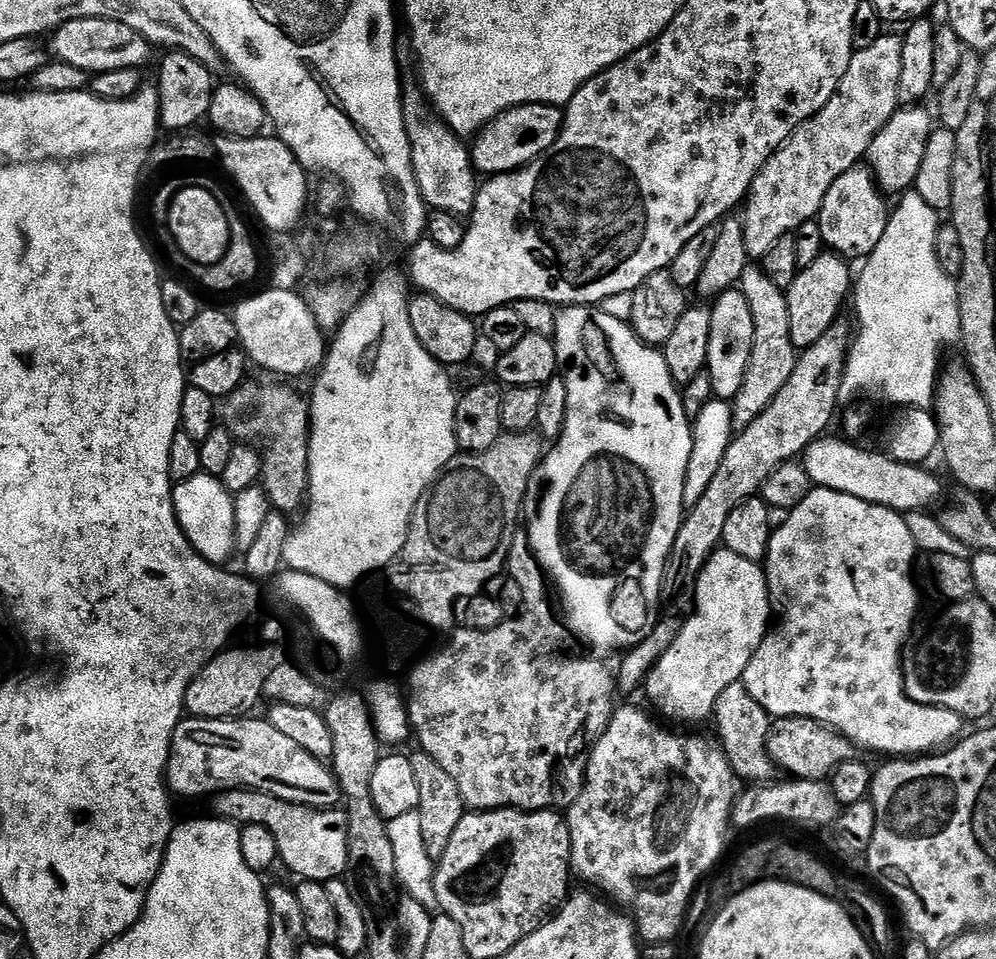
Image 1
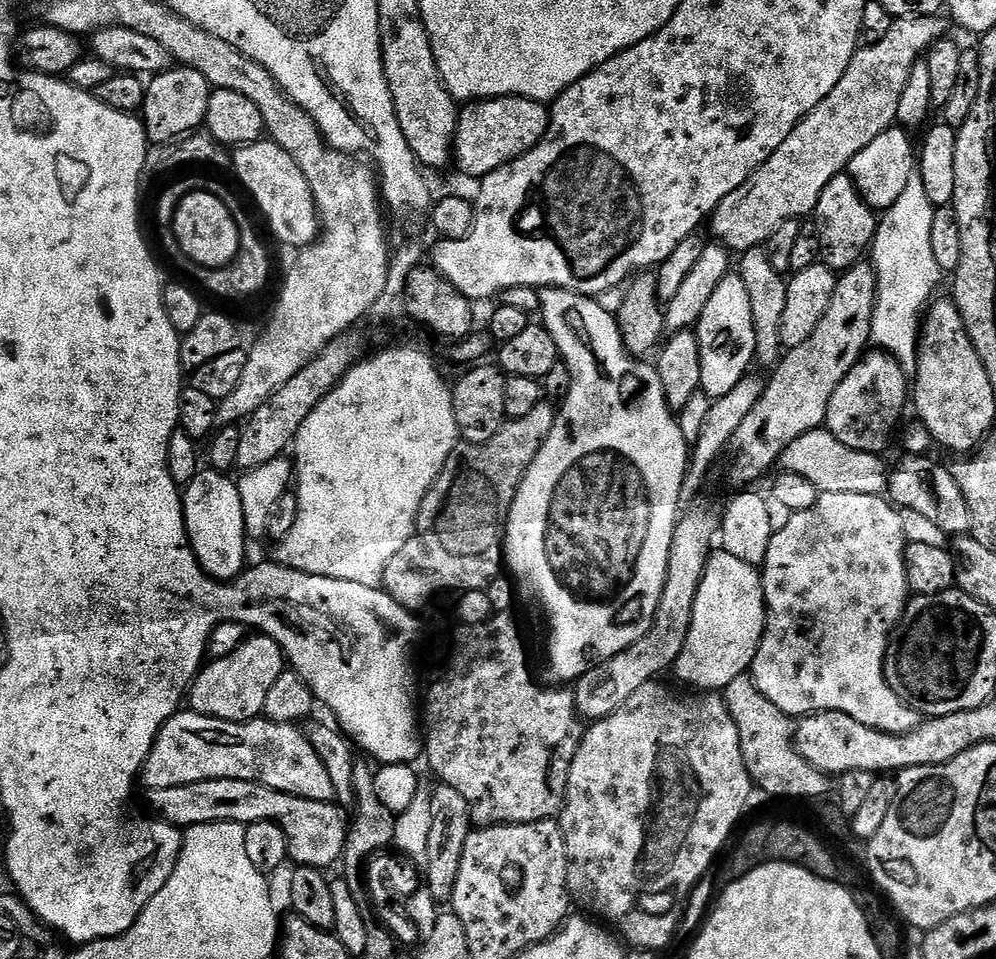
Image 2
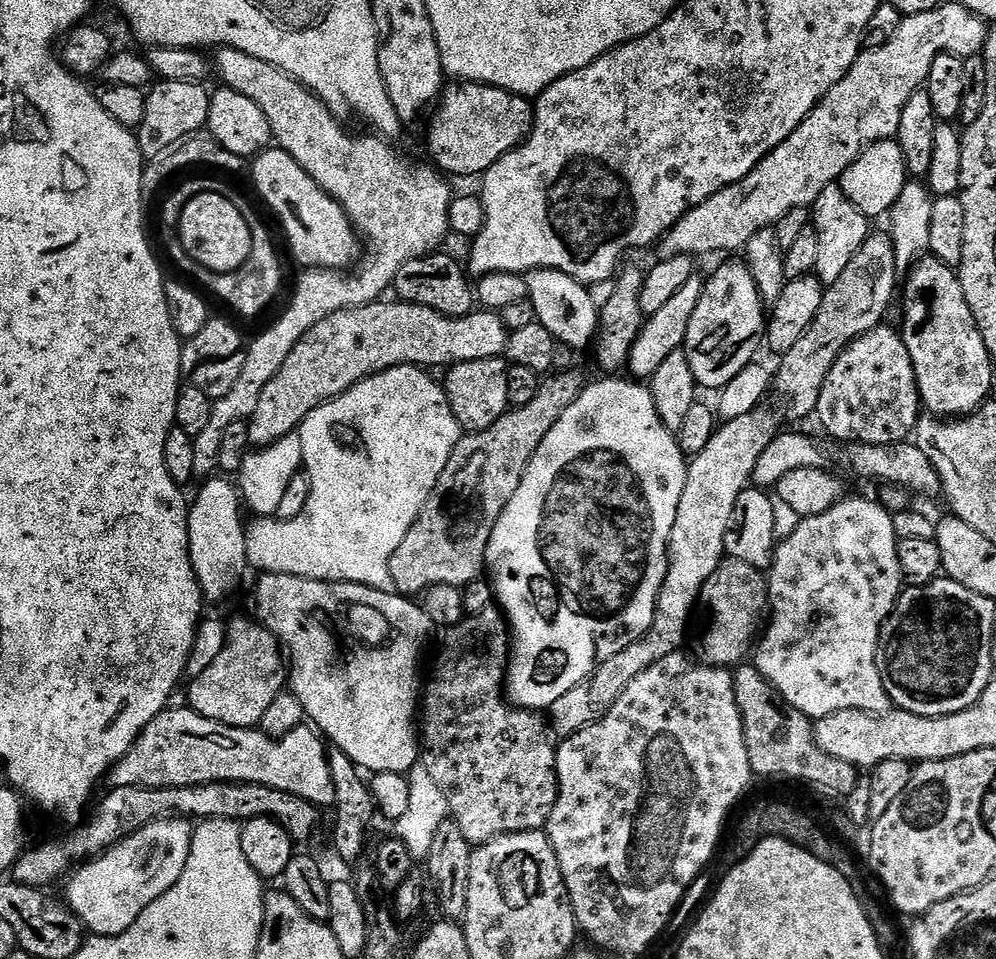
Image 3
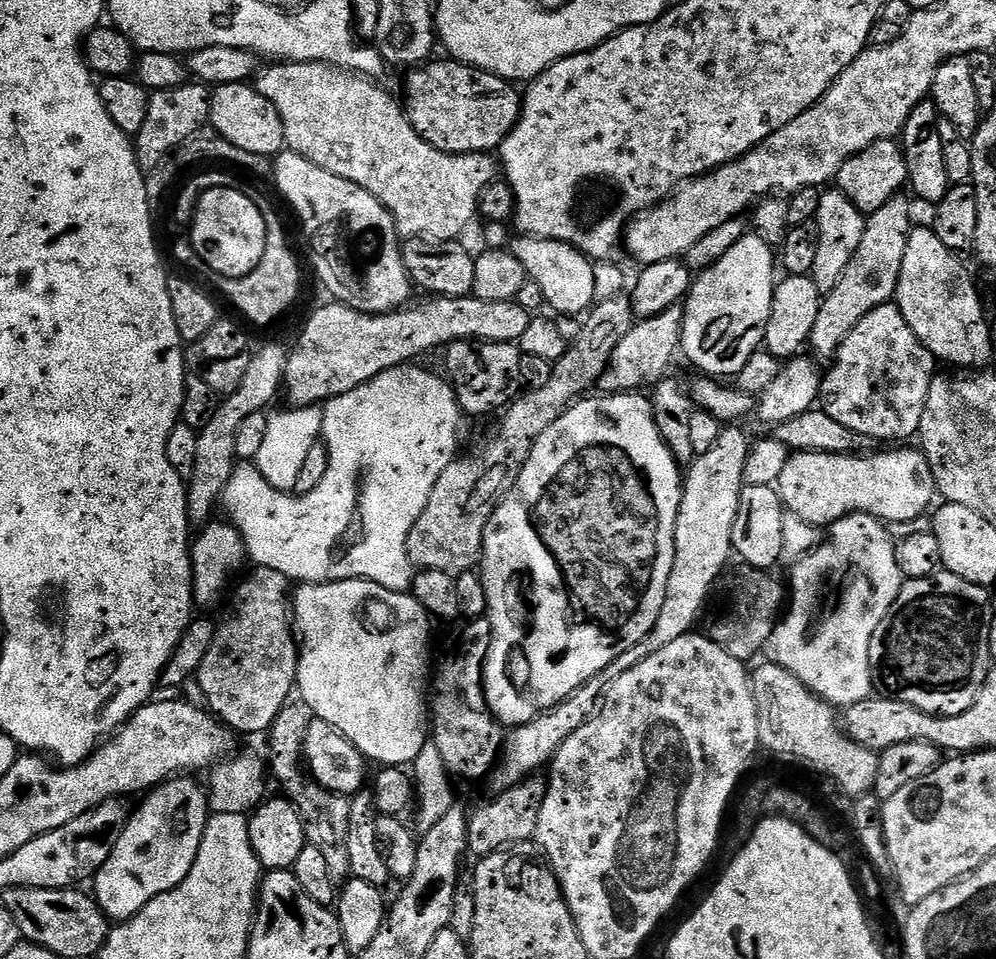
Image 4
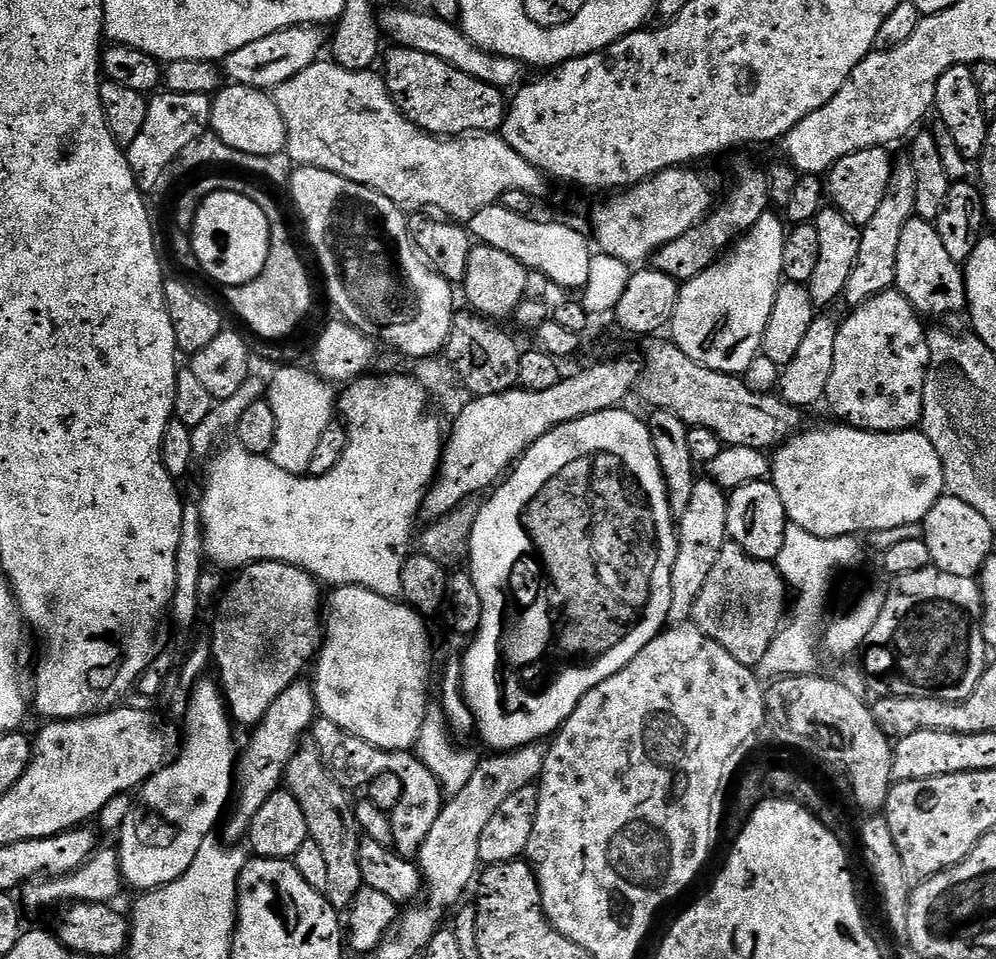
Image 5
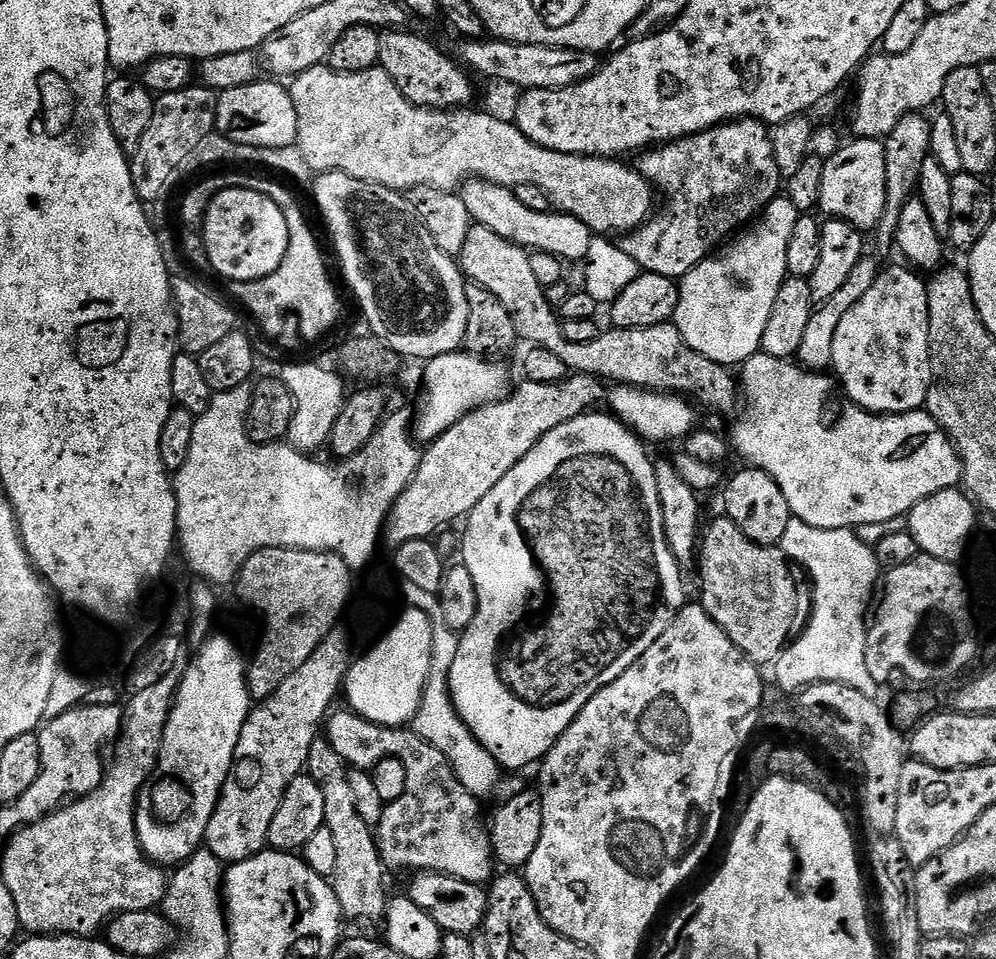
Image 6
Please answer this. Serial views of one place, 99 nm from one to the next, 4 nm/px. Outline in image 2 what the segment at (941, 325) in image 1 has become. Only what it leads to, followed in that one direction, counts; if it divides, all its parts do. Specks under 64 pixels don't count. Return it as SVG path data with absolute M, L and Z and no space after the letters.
M919 174L912 175L910 182L906 182L906 190L902 190L898 202L894 202L894 206L890 206L879 217L876 225L876 237L872 239L870 249L870 263L875 268L878 278L871 343L879 351L887 352L889 356L896 359L909 374L915 373L916 357L920 354L920 325L929 304L937 295L936 287L939 286L940 279L942 279L938 261L934 258L934 249L930 247L930 226L934 223L935 213L936 208L930 202L930 198L922 186L922 178Z

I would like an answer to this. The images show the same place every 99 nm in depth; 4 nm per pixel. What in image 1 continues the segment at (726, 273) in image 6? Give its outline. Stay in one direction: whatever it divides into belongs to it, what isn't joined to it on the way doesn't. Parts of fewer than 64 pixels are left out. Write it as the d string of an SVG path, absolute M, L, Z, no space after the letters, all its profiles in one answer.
M739 290L723 292L715 297L711 305L712 317L710 318L710 350L708 351L707 374L712 383L712 394L717 400L732 401L742 390L742 378L746 374L746 366L750 362L750 350L754 342L754 317L750 314L750 305Z

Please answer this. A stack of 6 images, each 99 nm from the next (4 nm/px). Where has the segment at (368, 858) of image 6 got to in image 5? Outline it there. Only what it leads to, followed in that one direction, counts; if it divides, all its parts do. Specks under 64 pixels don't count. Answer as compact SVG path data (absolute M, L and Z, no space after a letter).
M298 754L293 758L286 773L286 788L296 795L303 813L306 814L309 837L318 842L318 846L322 846L322 854L326 857L326 895L329 902L337 910L351 909L356 901L356 895L365 887L365 883L359 866L362 833L356 822L354 800L348 797L351 796L349 789L329 771L324 757L319 754Z

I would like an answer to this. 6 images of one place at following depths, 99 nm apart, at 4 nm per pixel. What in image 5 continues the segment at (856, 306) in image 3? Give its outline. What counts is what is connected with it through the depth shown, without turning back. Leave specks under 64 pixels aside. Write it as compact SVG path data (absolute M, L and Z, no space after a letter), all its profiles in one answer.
M907 158L895 161L890 182L886 186L886 194L874 218L862 226L860 245L858 246L858 262L854 262L854 270L850 270L850 282L846 282L846 290L842 297L848 306L864 304L870 298L889 291L895 285L898 270L898 242L902 238L902 229L906 222L916 216L918 202L918 182L914 178L914 166Z

